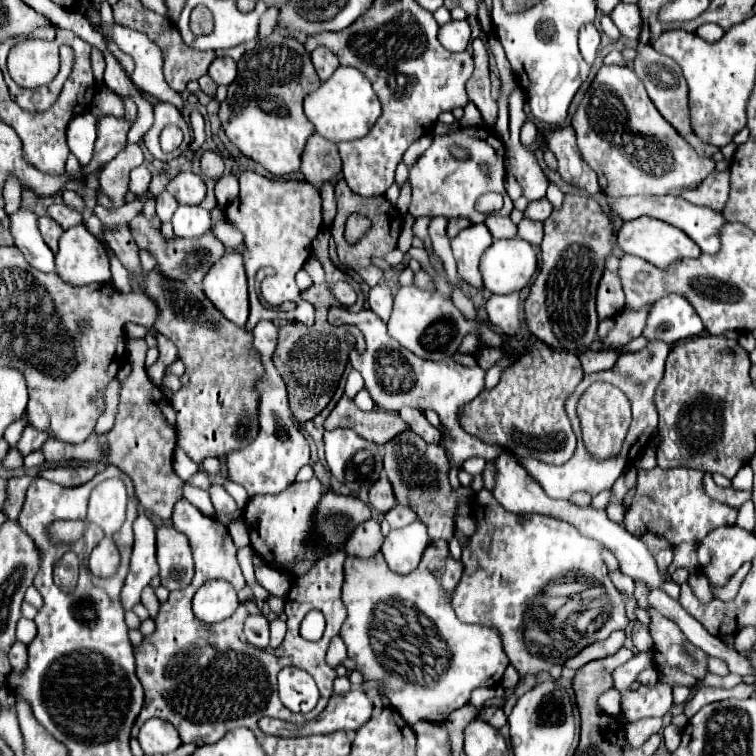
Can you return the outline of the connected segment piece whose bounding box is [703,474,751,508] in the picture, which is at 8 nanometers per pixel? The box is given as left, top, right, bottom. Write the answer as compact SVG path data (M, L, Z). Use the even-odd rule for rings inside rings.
M705 474L703 478L703 484L705 484L705 490L707 494L717 500L717 502L723 502L723 504L729 504L733 508L739 508L743 502L747 502L751 498L751 492L739 492L739 490L733 490L733 488L721 488L713 482L711 474Z

